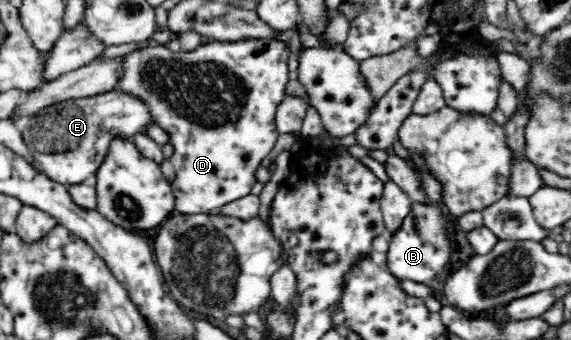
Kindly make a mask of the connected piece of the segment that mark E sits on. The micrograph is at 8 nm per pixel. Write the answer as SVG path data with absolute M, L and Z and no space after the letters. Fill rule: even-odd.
M114 89L94 96L63 100L42 108L27 119L27 126L21 134L27 148L38 162L41 173L62 186L70 186L81 184L84 180L96 176L97 170L101 168L109 154L108 149L112 140L129 138L133 134L143 132L143 128L150 123L155 122L150 118L147 106L143 102Z

